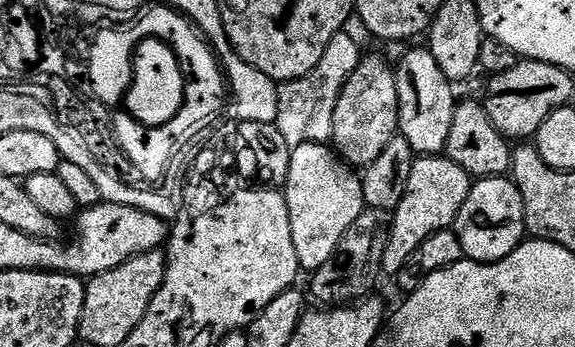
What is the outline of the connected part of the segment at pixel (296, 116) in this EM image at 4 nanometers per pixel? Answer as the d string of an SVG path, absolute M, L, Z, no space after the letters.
M349 33L332 37L320 65L304 77L283 83L278 89L278 128L284 133L284 141L293 149L305 143L325 143L332 140L332 119L336 114L336 101L352 73L360 65L364 48Z

